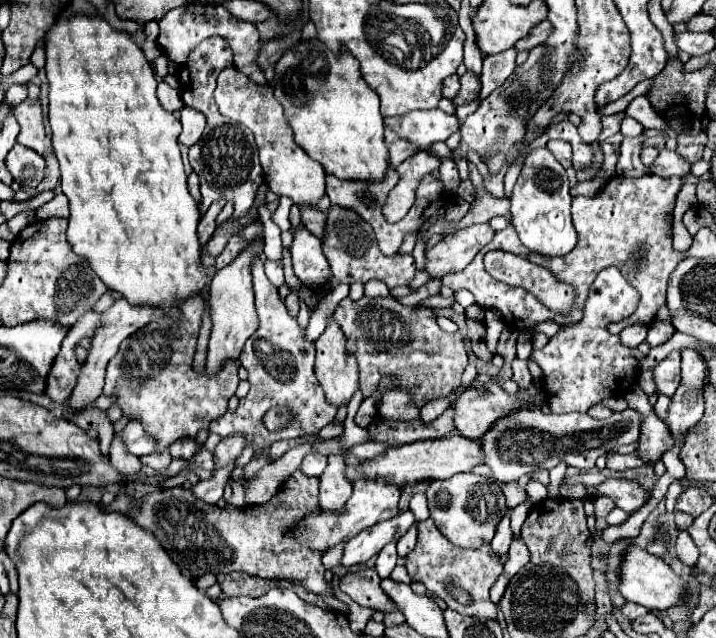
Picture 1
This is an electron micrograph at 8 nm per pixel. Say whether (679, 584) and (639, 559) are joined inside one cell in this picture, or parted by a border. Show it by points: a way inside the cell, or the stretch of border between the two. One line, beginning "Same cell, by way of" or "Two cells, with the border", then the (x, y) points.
Same cell, by way of (656, 580)

